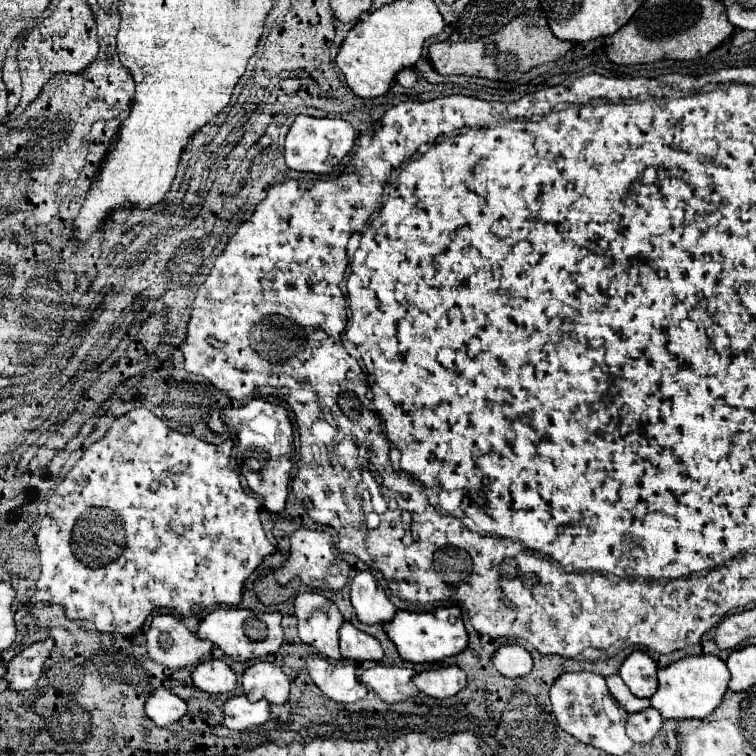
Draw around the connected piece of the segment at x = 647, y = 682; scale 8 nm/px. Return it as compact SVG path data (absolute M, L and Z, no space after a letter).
M633 651L623 661L619 675L637 697L651 697L657 691L657 665L643 651Z

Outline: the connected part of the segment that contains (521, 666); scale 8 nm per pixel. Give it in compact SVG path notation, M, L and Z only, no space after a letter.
M503 643L493 655L493 665L501 675L515 679L527 675L533 669L533 659L523 645Z

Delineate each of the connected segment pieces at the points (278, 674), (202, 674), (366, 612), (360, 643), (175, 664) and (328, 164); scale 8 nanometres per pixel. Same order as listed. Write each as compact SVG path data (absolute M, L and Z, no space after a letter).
M259 661L245 669L243 689L249 701L265 699L269 703L285 703L289 697L289 679L281 667Z
M211 659L199 663L191 671L193 683L207 693L231 693L237 685L237 677L223 659Z
M359 571L351 581L351 603L361 623L385 623L395 615L395 605L387 599L385 591L377 585L369 571Z
M343 623L339 629L341 637L341 657L343 659L367 659L367 661L379 661L383 657L383 649L379 641L359 629L355 629L351 623Z
M155 615L147 631L147 649L151 659L169 669L181 669L195 665L213 649L213 643L195 637L175 615Z
M299 115L285 139L285 163L293 171L305 171L305 173L317 173L327 175L337 169L341 159L353 149L355 143L355 131L351 123L341 119L315 119L309 115Z

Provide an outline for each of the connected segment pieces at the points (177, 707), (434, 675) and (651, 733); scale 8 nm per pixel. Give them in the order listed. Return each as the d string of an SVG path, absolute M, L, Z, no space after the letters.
M161 687L155 689L155 693L151 693L151 697L145 701L145 713L155 721L155 725L165 727L179 721L187 713L187 703L169 689Z
M443 665L415 675L413 681L421 693L435 699L447 699L465 687L465 673L457 665Z
M647 707L627 717L627 735L635 743L647 743L657 735L657 731L661 729L661 723L663 723L663 717L659 715L659 711L655 711L653 707Z

